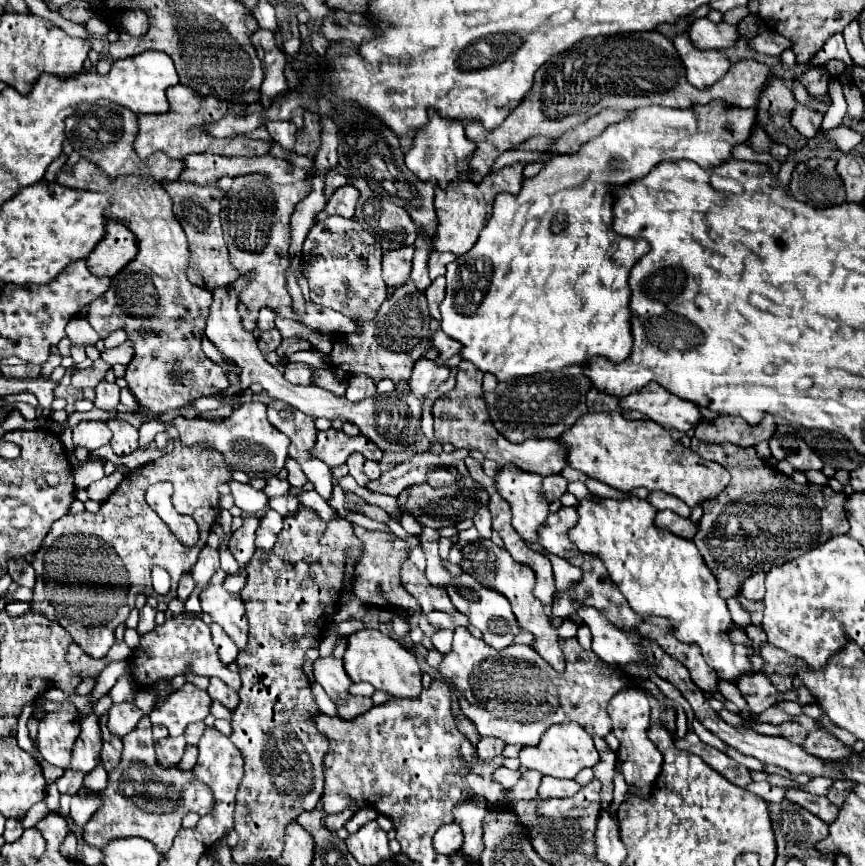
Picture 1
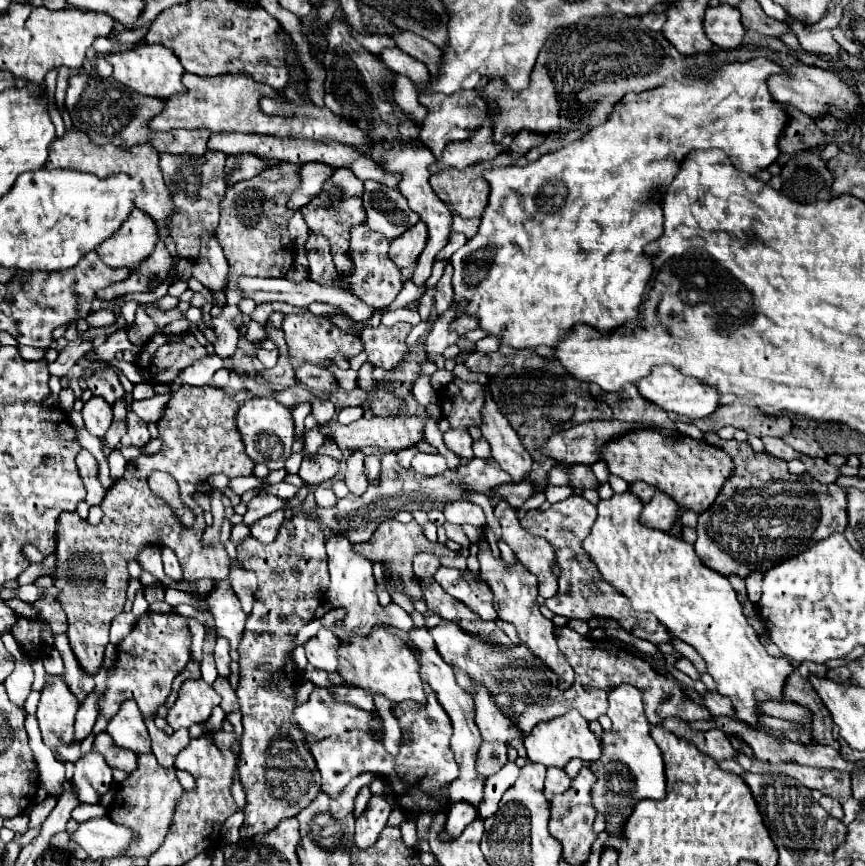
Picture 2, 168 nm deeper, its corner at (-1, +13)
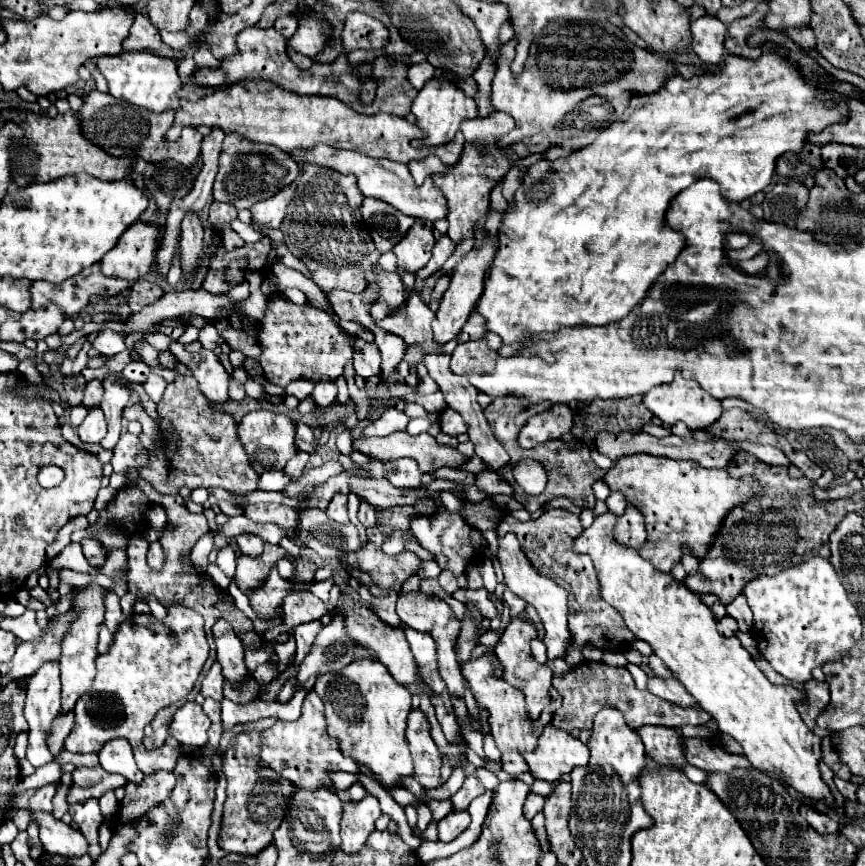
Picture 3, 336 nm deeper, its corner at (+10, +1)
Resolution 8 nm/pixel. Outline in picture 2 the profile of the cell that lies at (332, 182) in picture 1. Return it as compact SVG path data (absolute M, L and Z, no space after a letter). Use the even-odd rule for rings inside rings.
M303 163L299 165L299 187L291 193L289 207L293 211L307 205L321 189L323 183L331 177L331 167L323 163Z

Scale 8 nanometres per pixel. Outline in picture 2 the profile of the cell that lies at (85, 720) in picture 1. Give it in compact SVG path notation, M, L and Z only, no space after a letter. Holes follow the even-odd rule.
M91 751L75 763L75 775L71 783L75 787L75 797L79 803L97 805L101 803L101 797L111 789L113 775L103 755Z

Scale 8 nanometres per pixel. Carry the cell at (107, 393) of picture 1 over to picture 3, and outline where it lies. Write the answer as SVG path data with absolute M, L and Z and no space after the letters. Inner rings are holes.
M92 379L92 381L88 381L88 383L86 383L82 405L86 405L86 407L98 407L98 405L100 405L100 401L102 401L102 395L104 395L102 381Z

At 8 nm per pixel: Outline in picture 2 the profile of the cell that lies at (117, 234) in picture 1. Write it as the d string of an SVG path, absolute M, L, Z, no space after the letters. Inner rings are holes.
M133 209L129 221L123 223L123 227L117 231L117 235L103 241L95 251L103 259L103 263L107 263L109 267L127 267L127 269L131 269L137 263L141 263L143 259L147 259L147 255L155 249L157 239L159 239L159 229L155 229L155 221L149 215L145 215L143 211Z

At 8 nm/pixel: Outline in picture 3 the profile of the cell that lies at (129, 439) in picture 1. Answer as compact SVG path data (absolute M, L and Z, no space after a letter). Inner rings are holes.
M124 433L118 441L118 445L114 447L112 467L116 473L124 473L128 467L140 469L140 467L144 467L144 463L148 463L148 457L150 455L146 453L146 449L138 441L138 437Z

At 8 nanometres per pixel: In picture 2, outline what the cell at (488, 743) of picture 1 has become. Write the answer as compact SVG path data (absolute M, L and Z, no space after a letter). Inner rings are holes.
M481 743L477 759L479 759L477 763L479 775L487 779L507 763L507 747L503 743Z

